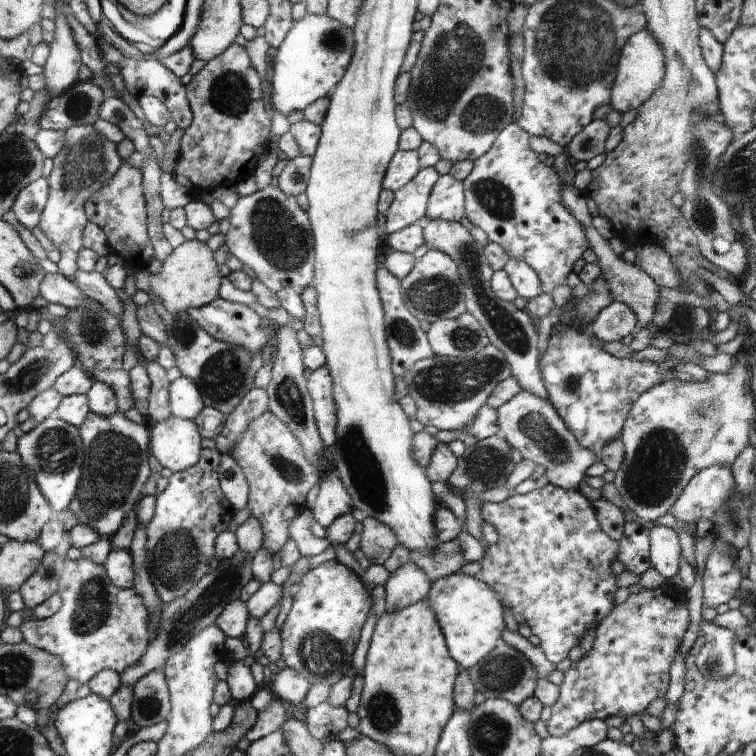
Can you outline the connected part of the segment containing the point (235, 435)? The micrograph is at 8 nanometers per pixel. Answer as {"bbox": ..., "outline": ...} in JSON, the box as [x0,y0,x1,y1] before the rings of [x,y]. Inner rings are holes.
{"bbox":[215,387,269,454],"outline":[[[255,387],[250,390],[236,409],[225,418],[221,434],[215,439],[220,454],[229,454],[233,445],[246,431],[252,420],[258,419],[269,406],[267,390]]]}

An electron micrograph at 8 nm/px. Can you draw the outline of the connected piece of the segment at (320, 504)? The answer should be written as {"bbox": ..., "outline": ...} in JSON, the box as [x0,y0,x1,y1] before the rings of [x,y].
{"bbox":[311,472,354,529],"outline":[[[336,472],[325,474],[319,486],[311,512],[318,524],[328,529],[340,516],[352,513],[354,507]]]}

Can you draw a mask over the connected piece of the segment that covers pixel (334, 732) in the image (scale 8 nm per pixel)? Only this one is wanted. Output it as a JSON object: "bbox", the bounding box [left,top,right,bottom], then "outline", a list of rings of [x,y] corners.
{"bbox":[305,701,349,740],"outline":[[[327,701],[305,712],[305,726],[315,740],[337,739],[337,735],[348,727],[349,713],[345,707],[331,706]]]}

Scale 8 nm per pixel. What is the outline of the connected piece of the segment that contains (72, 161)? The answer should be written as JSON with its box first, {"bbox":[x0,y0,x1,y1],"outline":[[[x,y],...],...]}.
{"bbox":[39,124,124,279],"outline":[[[94,124],[76,125],[68,128],[65,132],[65,142],[63,143],[62,151],[53,159],[54,168],[52,173],[46,178],[49,187],[48,199],[45,208],[42,210],[39,219],[39,228],[48,237],[53,246],[56,246],[60,251],[60,262],[58,262],[58,273],[66,279],[72,279],[79,270],[78,261],[79,253],[82,249],[82,230],[86,225],[86,216],[84,214],[85,204],[90,198],[98,193],[104,186],[111,183],[111,180],[116,176],[119,169],[124,164],[119,156],[118,144],[114,141],[107,140],[106,136],[100,133]]]}

